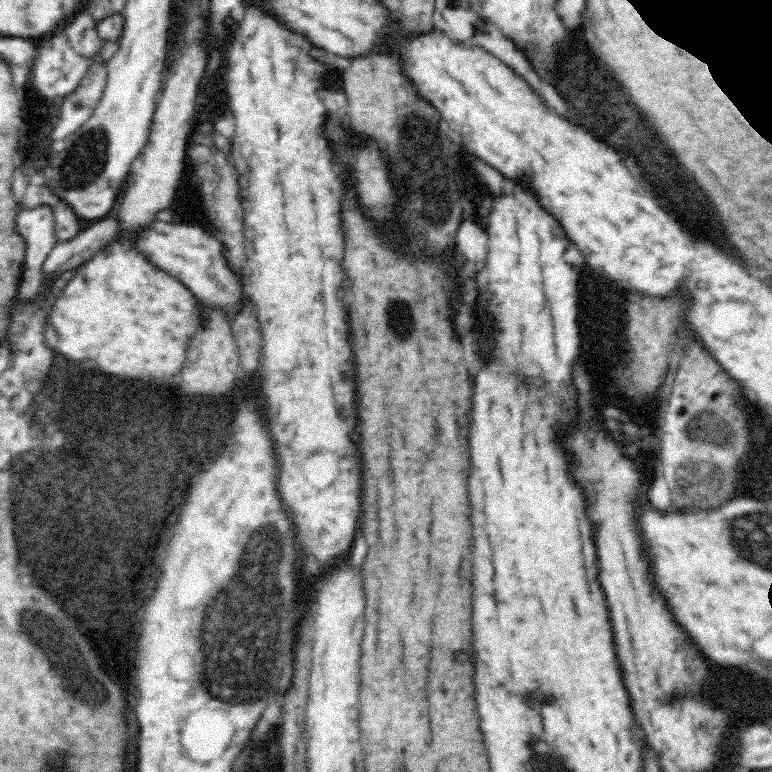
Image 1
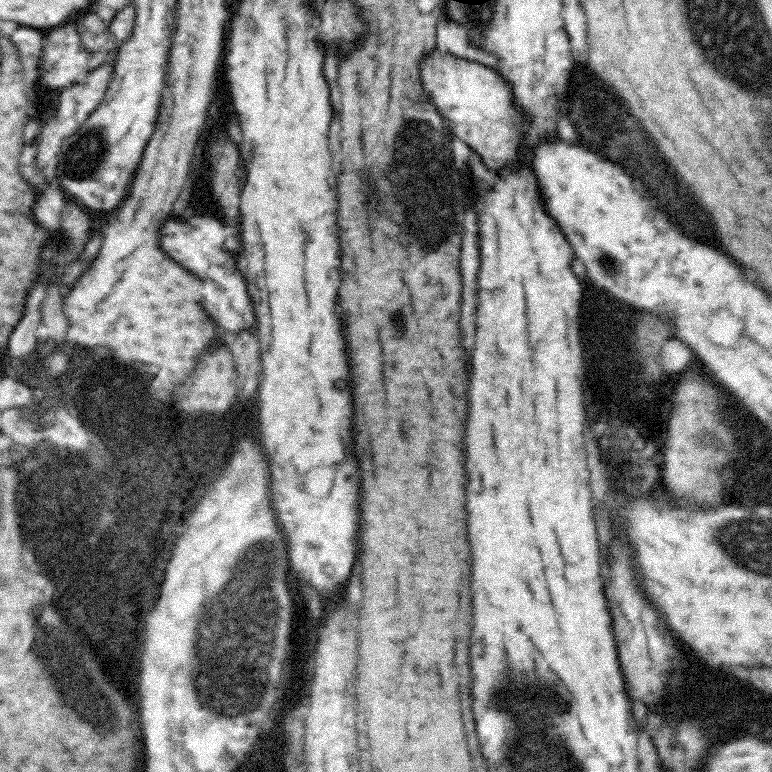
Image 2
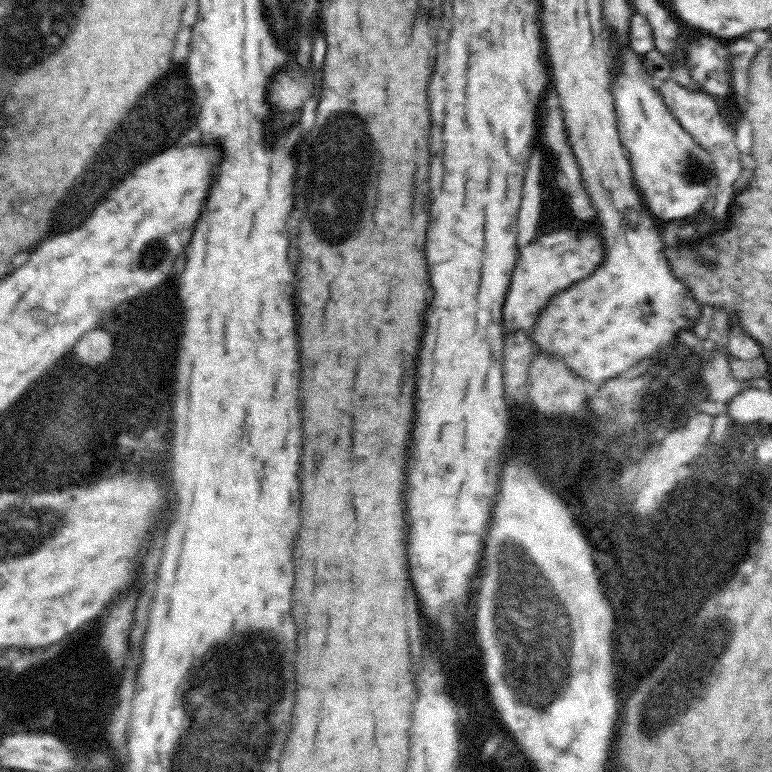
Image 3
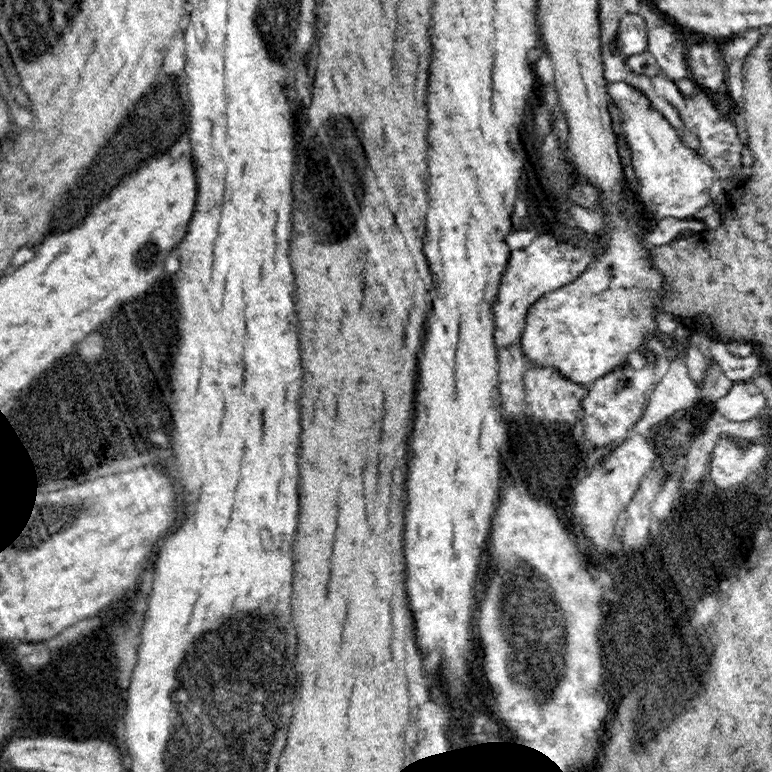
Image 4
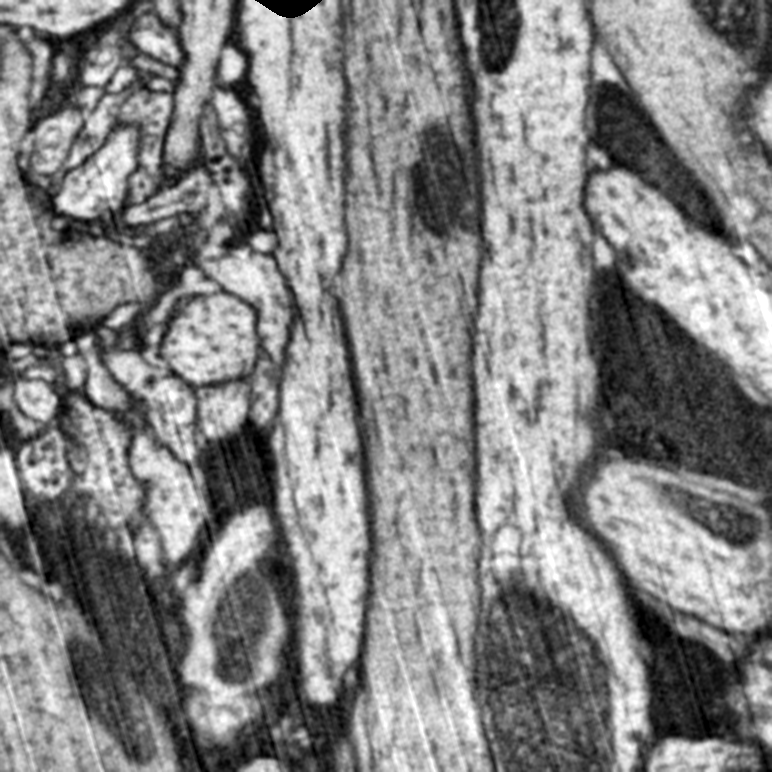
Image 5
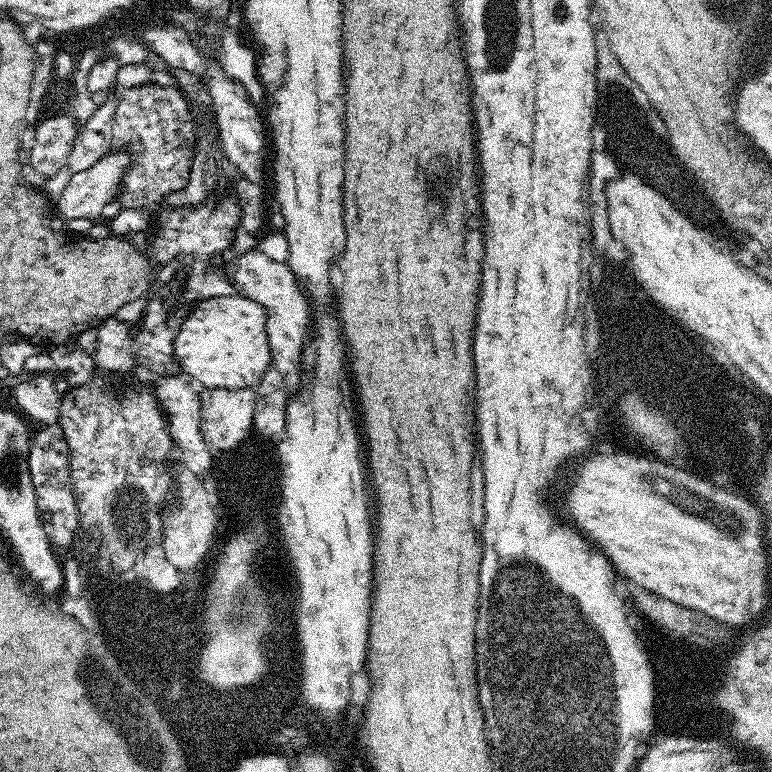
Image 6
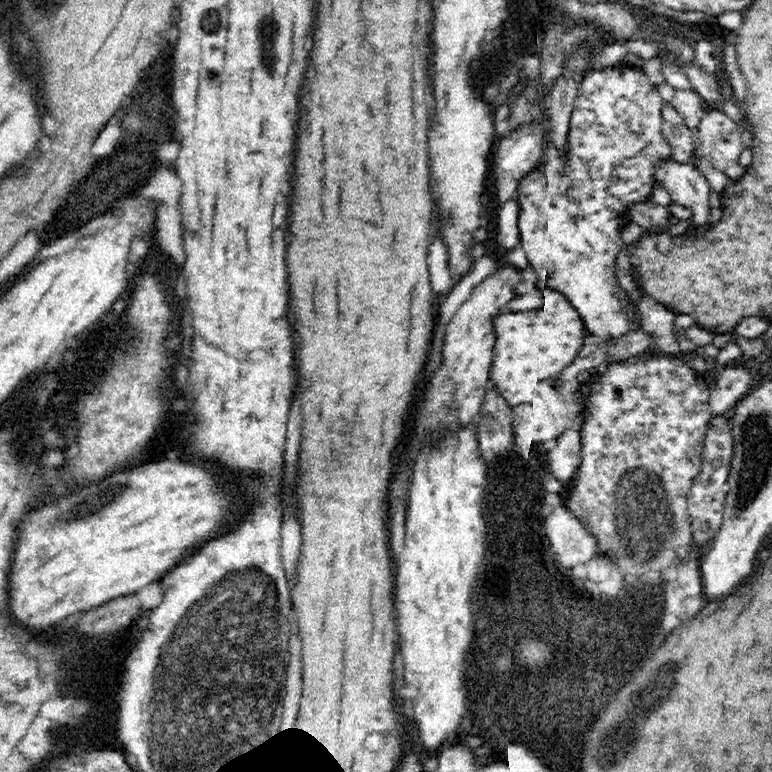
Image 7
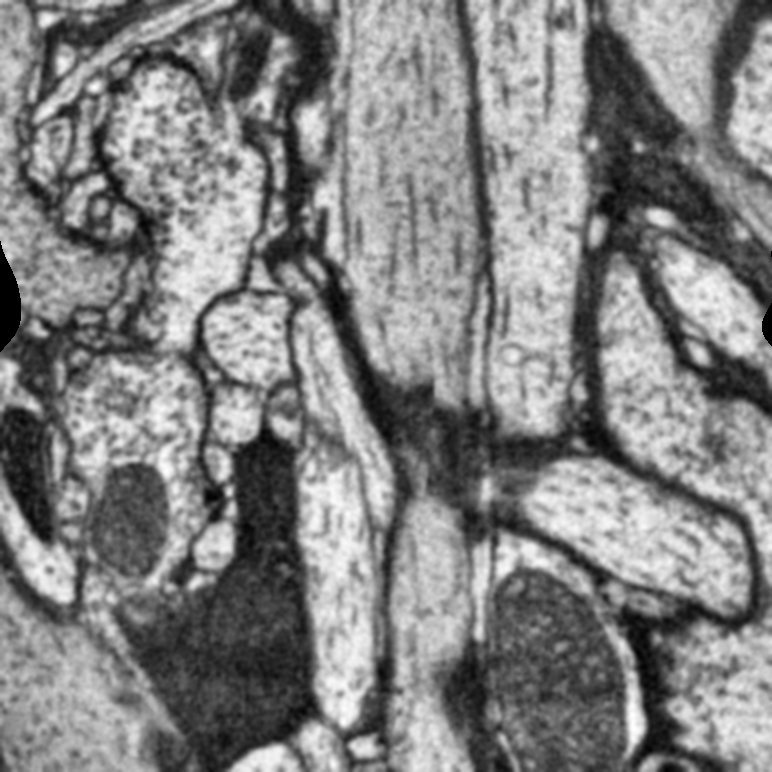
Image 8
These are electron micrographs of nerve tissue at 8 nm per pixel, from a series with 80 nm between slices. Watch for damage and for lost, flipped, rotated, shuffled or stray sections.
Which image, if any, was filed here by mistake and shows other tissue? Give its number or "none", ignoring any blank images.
none

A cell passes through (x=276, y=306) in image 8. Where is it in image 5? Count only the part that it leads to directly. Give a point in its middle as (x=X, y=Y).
(x=212, y=338)

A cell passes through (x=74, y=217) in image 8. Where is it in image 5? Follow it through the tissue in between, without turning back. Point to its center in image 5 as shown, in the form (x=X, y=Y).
(x=100, y=183)

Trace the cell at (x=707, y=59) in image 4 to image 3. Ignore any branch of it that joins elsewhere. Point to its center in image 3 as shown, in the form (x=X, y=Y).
(x=709, y=63)

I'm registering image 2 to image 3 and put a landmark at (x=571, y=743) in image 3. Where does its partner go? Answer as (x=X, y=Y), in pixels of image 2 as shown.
(x=196, y=753)

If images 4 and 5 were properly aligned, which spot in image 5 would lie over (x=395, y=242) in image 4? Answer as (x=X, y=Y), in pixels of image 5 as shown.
(x=376, y=242)

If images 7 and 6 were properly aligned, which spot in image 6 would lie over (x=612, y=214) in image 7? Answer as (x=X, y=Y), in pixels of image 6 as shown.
(x=159, y=225)

